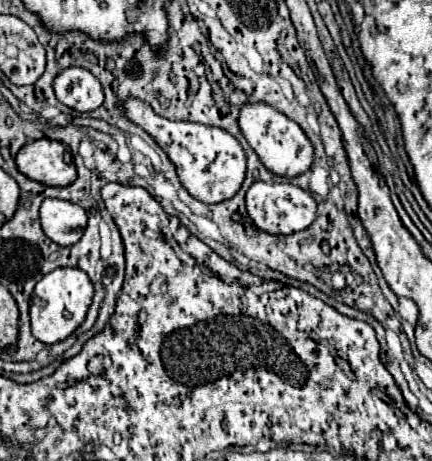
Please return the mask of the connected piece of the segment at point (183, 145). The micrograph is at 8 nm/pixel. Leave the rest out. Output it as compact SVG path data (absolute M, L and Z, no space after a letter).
M135 98L125 100L123 108L127 118L145 128L155 138L155 142L165 150L165 154L177 168L177 176L183 188L193 198L205 204L219 204L223 200L233 198L239 192L247 172L247 156L241 144L229 132L197 122L175 122L161 118L145 102Z

